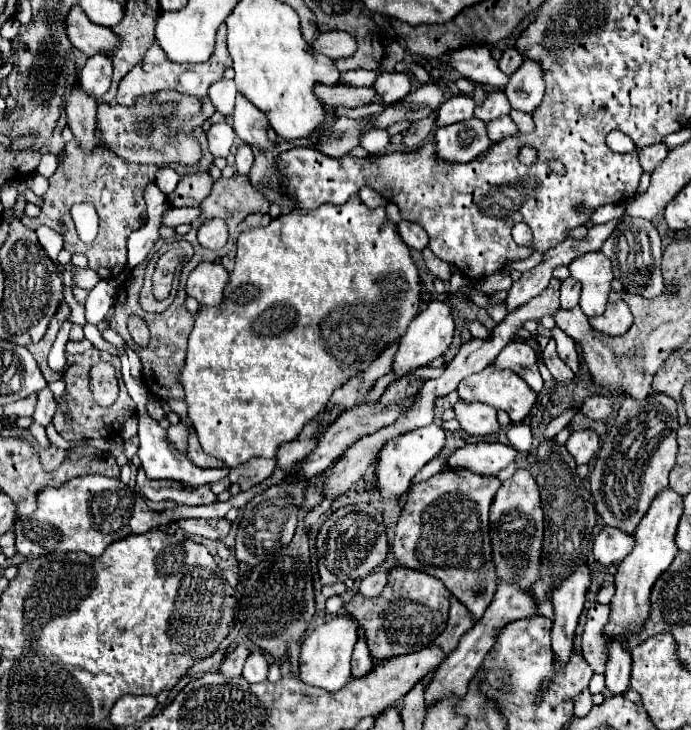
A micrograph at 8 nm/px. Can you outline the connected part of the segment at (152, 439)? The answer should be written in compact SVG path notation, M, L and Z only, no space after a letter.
M139 416L139 452L137 452L137 456L141 458L141 466L149 478L153 478L153 480L175 480L175 482L181 482L189 488L213 484L213 482L217 482L229 474L227 468L219 468L219 470L199 468L185 454L177 454L177 450L173 450L167 442L167 432L155 420L151 420L147 416Z

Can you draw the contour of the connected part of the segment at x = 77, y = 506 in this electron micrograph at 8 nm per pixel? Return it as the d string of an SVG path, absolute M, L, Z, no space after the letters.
M81 476L65 482L61 488L45 488L39 494L37 500L37 510L25 518L21 516L15 522L15 546L17 552L29 558L37 558L41 554L49 552L87 552L89 556L101 556L105 548L129 534L143 534L149 532L151 528L157 528L157 512L153 512L145 500L131 492L129 486L125 486L121 480L105 478L105 476Z

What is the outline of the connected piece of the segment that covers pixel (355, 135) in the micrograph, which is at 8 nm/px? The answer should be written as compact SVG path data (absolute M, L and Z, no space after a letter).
M337 118L331 126L323 128L319 132L319 150L327 156L341 158L351 148L359 146L359 134L369 128L369 118L363 120L349 120L349 118Z

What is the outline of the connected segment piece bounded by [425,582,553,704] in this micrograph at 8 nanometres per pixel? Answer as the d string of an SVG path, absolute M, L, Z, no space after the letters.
M501 582L499 588L497 588L497 594L487 610L487 614L483 614L481 622L477 622L461 640L459 640L459 646L455 648L453 654L449 654L445 658L445 662L437 668L435 672L435 678L433 682L429 684L429 690L425 692L425 704L431 704L435 700L441 700L449 694L467 694L467 684L469 680L473 678L473 674L477 672L477 668L481 666L483 658L487 656L487 652L493 648L495 640L497 640L497 634L503 626L507 626L509 622L513 620L521 620L521 618L529 618L533 614L541 614L541 616L547 616L553 621L553 604L541 604L541 606L535 606L533 598L529 598L529 594L525 594L525 590L521 590L521 586L517 582Z

